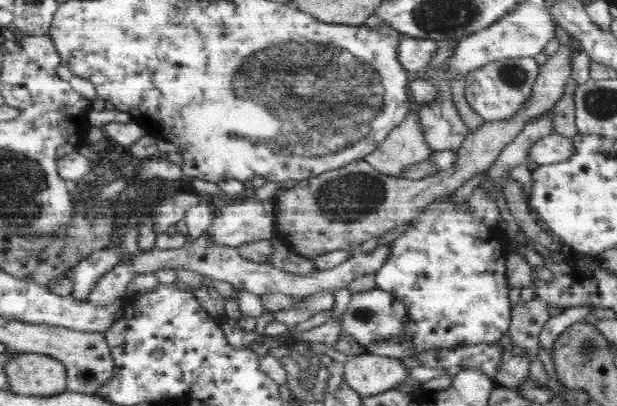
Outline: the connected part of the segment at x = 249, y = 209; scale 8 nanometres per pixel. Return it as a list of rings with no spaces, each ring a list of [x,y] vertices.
[[[248,195],[246,198],[236,200],[232,204],[219,204],[219,211],[216,213],[216,217],[213,217],[210,227],[204,233],[217,245],[226,245],[237,249],[239,246],[252,241],[274,239],[274,229],[276,229],[274,201],[260,201]]]

